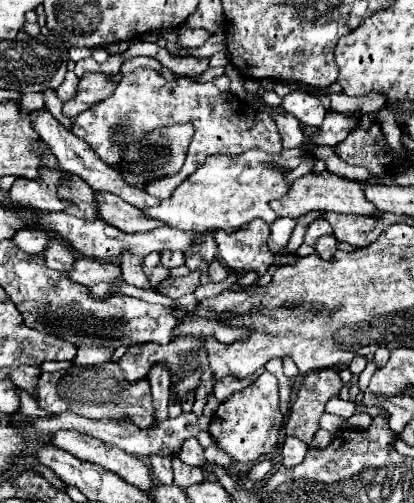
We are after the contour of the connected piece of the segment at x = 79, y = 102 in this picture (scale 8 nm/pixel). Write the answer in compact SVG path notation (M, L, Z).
M84 74L80 76L80 82L78 82L78 92L72 100L66 100L62 104L64 108L64 116L68 118L74 118L78 116L80 112L88 110L92 104L104 100L104 96L110 96L112 90L116 88L116 84L108 82L102 74Z

